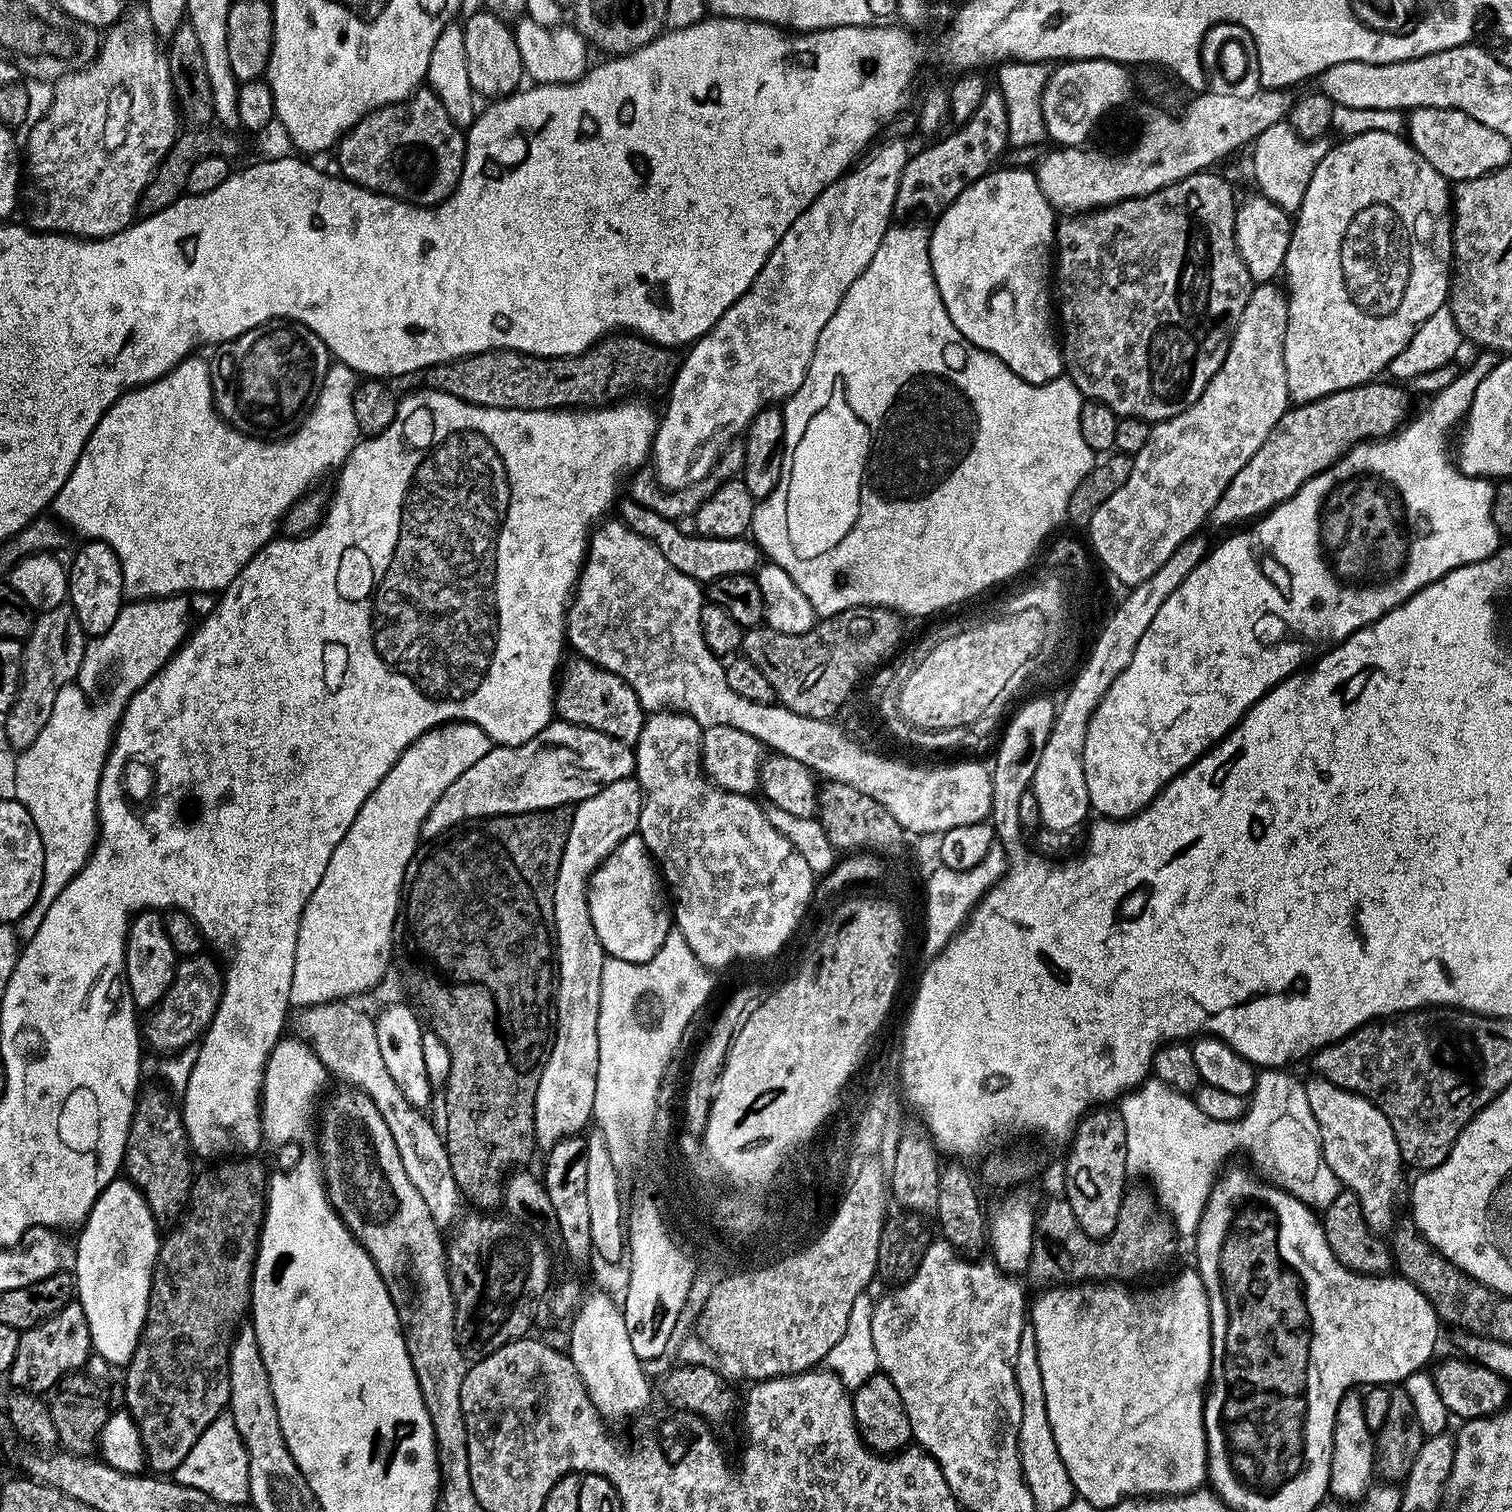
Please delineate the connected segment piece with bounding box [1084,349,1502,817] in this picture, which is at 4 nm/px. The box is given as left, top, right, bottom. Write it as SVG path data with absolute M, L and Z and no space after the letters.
M1481 349L1478 354L1469 368L1457 376L1456 388L1442 389L1417 414L1416 420L1414 416L1401 427L1399 432L1385 436L1382 440L1356 444L1331 468L1306 481L1289 500L1284 500L1277 508L1273 508L1271 512L1259 517L1255 523L1248 526L1253 528L1245 527L1240 530L1245 532L1226 537L1217 548L1215 545L1209 551L1202 563L1194 566L1194 570L1190 570L1182 586L1178 586L1174 594L1170 594L1170 598L1166 598L1162 606L1158 606L1158 614L1154 614L1146 634L1142 634L1138 642L1138 650L1134 650L1134 658L1130 658L1130 666L1126 666L1126 670L1122 670L1122 674L1114 678L1114 686L1110 686L1110 690L1102 698L1102 702L1094 710L1088 723L1084 743L1084 773L1088 802L1095 811L1097 808L1100 814L1135 816L1154 797L1160 795L1160 791L1176 775L1185 772L1205 752L1211 752L1213 746L1219 744L1240 723L1240 719L1247 714L1250 706L1254 706L1254 702L1258 702L1275 684L1280 684L1287 676L1299 673L1305 667L1304 660L1311 661L1321 650L1328 650L1341 644L1347 636L1354 635L1358 630L1374 623L1402 602L1409 600L1418 589L1430 586L1430 582L1450 574L1450 570L1494 555L1502 543L1502 536L1497 532L1492 521L1493 485L1487 479L1468 476L1460 471L1450 459L1449 449L1448 452L1444 449L1444 439L1451 434L1452 427L1454 432L1457 425L1465 419L1466 406L1471 404L1472 395L1478 390L1479 383L1496 368L1500 359L1499 353L1493 349Z

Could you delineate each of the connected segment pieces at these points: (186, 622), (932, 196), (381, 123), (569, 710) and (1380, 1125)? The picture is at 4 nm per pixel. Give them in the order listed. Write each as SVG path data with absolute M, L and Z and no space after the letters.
M184 594L125 603L110 630L87 643L82 666L75 679L76 684L87 695L93 695L102 678L114 667L116 679L107 693L111 694L116 704L122 704L116 714L122 716L133 694L164 667L169 657L187 639L193 620L189 597Z
M989 90L986 98L982 98L978 110L974 112L974 118L970 118L955 130L957 132L950 133L945 140L922 149L917 156L916 153L909 155L906 166L902 170L902 178L898 178L898 194L894 198L892 207L893 217L897 221L907 221L904 220L907 216L939 218L956 201L958 194L962 194L962 190L966 190L971 184L987 176L1001 163L999 160L1002 160L1010 148L1010 105L998 90Z
M421 86L406 102L375 108L363 116L340 137L334 156L341 162L343 179L352 184L369 188L372 192L383 192L385 196L394 196L397 200L406 200L409 204L431 206L447 200L458 186L464 165L465 143L465 133L451 120L439 98L429 87Z
M577 655L563 665L554 692L554 712L559 719L598 730L610 738L618 738L624 744L635 745L646 719L644 708L638 702L638 694L618 674L598 666Z
M1328 1078L1316 1079L1320 1080L1309 1079L1304 1089L1306 1102L1318 1122L1319 1155L1324 1155L1325 1166L1344 1183L1341 1185L1356 1195L1369 1228L1380 1230L1383 1224L1391 1225L1396 1191L1400 1188L1396 1179L1402 1169L1402 1144L1397 1129L1396 1132L1392 1129L1387 1114L1375 1108L1367 1095L1349 1090Z

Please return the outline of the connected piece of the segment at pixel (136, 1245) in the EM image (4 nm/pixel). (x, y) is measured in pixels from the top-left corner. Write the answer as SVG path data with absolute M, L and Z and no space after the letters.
M127 1178L109 1179L108 1185L96 1193L96 1201L92 1204L92 1209L88 1211L88 1218L79 1229L80 1237L76 1240L76 1296L75 1299L82 1306L84 1317L88 1323L88 1336L92 1340L95 1355L100 1355L102 1359L109 1360L112 1364L127 1365L132 1358L132 1352L136 1349L136 1343L140 1340L140 1333L144 1330L144 1319L148 1313L148 1295L152 1285L152 1268L156 1264L156 1256L160 1252L161 1233L156 1233L157 1217L152 1215L150 1206L146 1198L140 1193L140 1189Z

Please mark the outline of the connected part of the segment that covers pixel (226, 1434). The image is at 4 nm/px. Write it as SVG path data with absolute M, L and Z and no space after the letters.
M231 1415L219 1416L194 1442L190 1454L176 1467L174 1473L176 1483L200 1490L210 1498L223 1504L248 1504L248 1451L244 1439L238 1434L238 1426L234 1426Z

